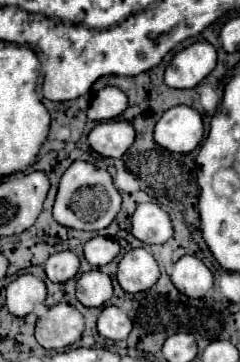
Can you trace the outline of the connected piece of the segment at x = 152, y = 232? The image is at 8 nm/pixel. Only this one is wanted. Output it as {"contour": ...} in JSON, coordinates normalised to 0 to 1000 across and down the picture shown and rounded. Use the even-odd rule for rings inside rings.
{"contour":[[[588,561],[546,594],[546,638],[579,666],[646,677],[688,671],[721,649],[721,622],[671,572],[638,561]]]}

